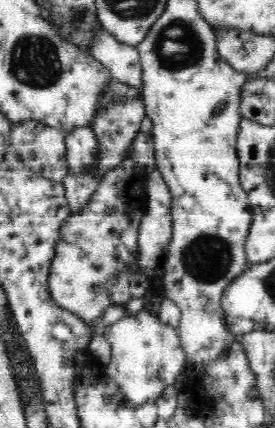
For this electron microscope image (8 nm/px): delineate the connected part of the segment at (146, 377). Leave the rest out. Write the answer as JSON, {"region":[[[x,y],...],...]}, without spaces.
{"region":[[[149,310],[108,324],[101,335],[111,351],[111,358],[104,366],[106,373],[135,409],[154,404],[184,373],[186,357],[181,350],[177,331],[161,322]]]}

